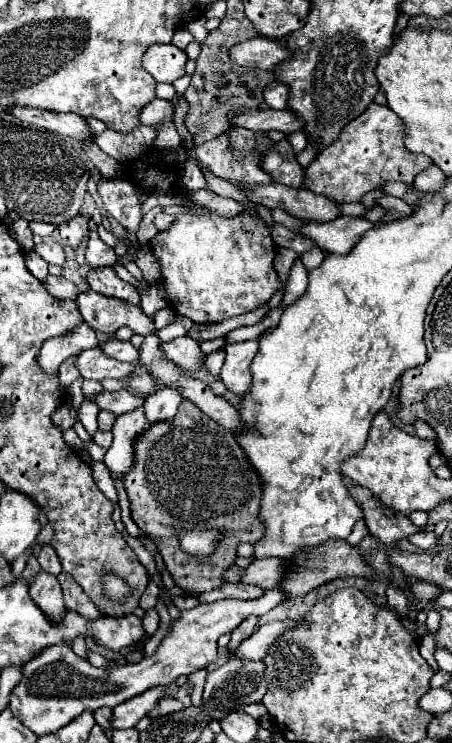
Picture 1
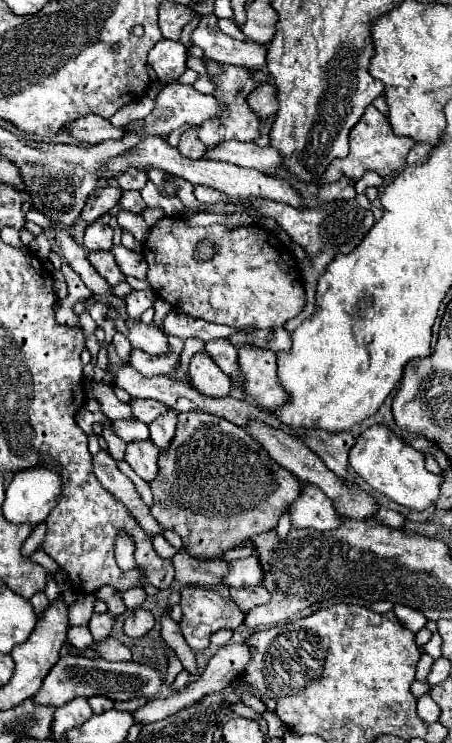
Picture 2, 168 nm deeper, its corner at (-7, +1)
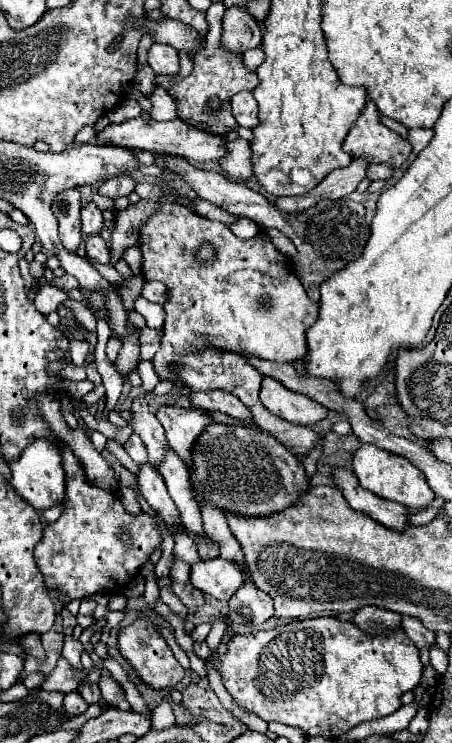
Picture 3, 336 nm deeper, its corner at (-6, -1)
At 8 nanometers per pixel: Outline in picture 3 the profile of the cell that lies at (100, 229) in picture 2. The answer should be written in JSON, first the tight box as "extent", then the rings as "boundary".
{"extent":[82,203,104,237],"boundary":[[[88,203],[86,207],[82,207],[82,235],[90,237],[90,235],[100,235],[104,229],[104,219],[100,209],[94,203]]]}

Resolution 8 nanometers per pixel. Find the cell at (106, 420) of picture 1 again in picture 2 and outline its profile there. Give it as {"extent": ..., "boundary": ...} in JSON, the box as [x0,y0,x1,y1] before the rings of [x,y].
{"extent":[113,419,149,443],"boundary":[[[133,419],[131,421],[113,421],[113,431],[125,443],[149,439],[149,427],[141,421],[133,421]]]}

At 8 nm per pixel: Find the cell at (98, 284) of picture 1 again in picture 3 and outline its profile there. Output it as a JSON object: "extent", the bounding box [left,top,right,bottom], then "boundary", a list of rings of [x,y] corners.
{"extent":[84,235,110,265],"boundary":[[[100,235],[86,237],[84,243],[86,243],[88,259],[92,259],[96,263],[102,263],[102,265],[110,265],[110,251],[108,251],[108,247],[106,247],[106,243]]]}

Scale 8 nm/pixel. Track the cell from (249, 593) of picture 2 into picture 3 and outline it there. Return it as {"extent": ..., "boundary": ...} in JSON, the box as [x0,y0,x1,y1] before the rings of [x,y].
{"extent":[230,579,274,625],"boundary":[[[250,579],[232,595],[230,603],[230,621],[242,625],[260,625],[274,615],[272,599],[268,593],[260,591]]]}

